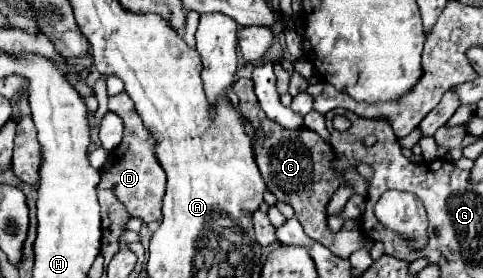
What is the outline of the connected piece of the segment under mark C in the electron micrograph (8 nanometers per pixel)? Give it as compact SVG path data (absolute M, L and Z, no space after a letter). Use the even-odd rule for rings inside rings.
M237 80L233 90L239 98L241 112L249 118L251 126L255 128L255 158L267 188L277 196L277 200L291 204L295 208L297 220L303 224L305 234L321 242L335 256L349 258L351 252L363 248L363 234L360 231L341 229L337 234L333 234L327 226L327 202L331 200L335 188L341 184L341 176L333 170L335 150L329 144L325 144L317 132L305 126L297 130L285 130L279 128L275 122L267 120L253 92L253 80Z

